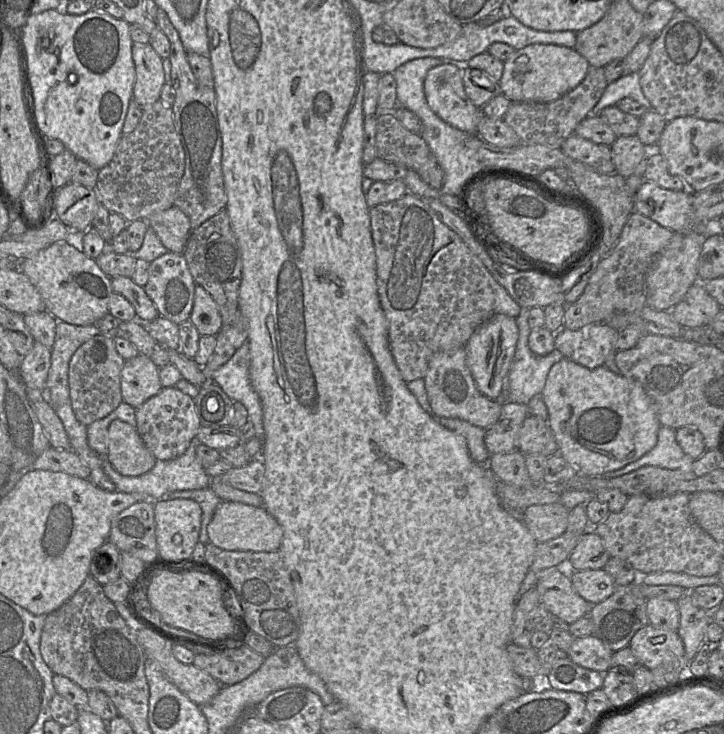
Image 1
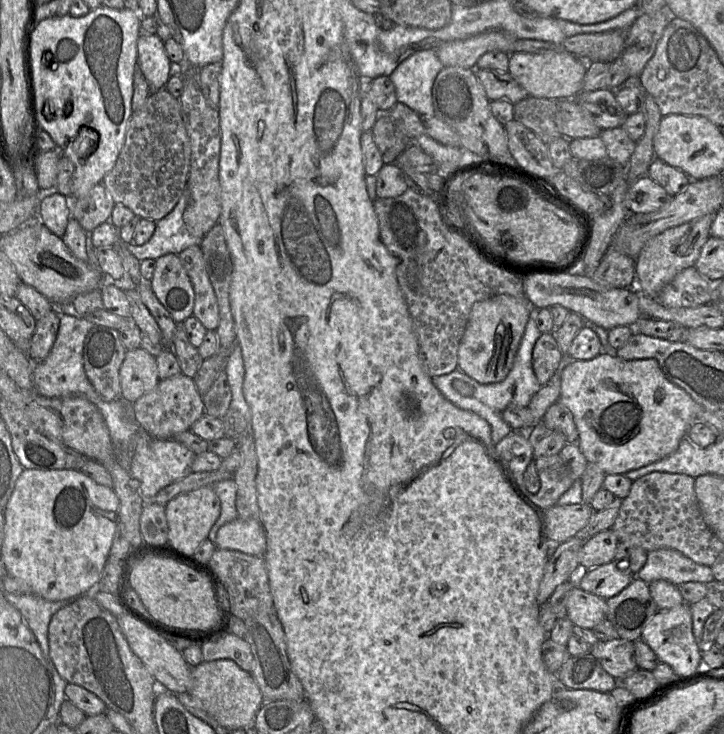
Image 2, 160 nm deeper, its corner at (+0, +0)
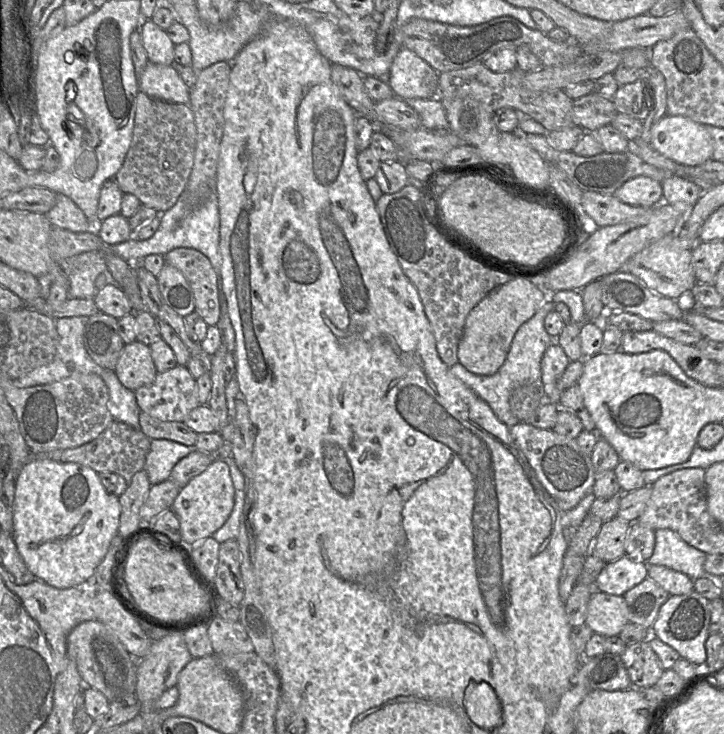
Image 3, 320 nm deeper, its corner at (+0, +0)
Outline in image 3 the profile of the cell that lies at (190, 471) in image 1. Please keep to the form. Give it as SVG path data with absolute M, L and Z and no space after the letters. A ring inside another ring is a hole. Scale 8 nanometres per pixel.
M167 439L151 440L143 469L146 471L151 485L169 479L174 466L194 450L195 446L188 447Z

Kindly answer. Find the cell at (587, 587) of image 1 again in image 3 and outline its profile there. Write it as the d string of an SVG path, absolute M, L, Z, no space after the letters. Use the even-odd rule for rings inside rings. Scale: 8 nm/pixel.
M624 555L606 564L596 578L595 586L600 592L623 596L647 577L646 562L635 561Z

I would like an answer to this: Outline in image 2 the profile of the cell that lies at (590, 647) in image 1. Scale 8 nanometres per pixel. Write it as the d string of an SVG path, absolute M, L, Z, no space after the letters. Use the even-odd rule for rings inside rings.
M620 638L599 641L591 647L589 653L618 681L638 669L634 660L634 642Z

